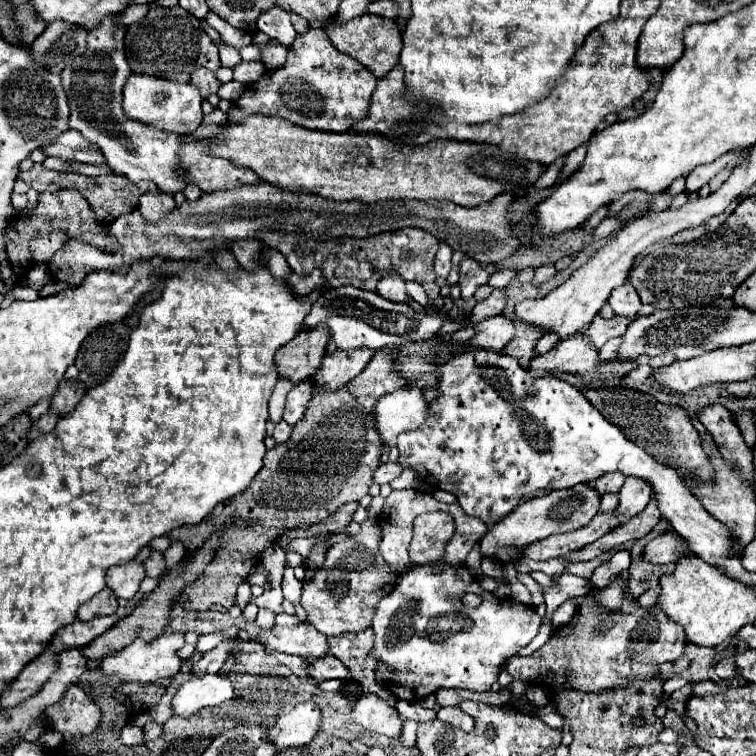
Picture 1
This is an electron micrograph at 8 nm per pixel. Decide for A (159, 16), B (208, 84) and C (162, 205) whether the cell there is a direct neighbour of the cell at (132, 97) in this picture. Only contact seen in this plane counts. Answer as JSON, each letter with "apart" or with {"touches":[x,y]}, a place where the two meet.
{"A":{"touches":[160,77]},"B":{"touches":[197,88]},"C":"apart"}

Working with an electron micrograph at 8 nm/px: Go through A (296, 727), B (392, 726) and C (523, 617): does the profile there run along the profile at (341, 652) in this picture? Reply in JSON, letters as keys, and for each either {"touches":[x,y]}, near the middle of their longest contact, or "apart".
{"A":"apart","B":{"touches":[379,697]},"C":{"touches":[373,644]}}

